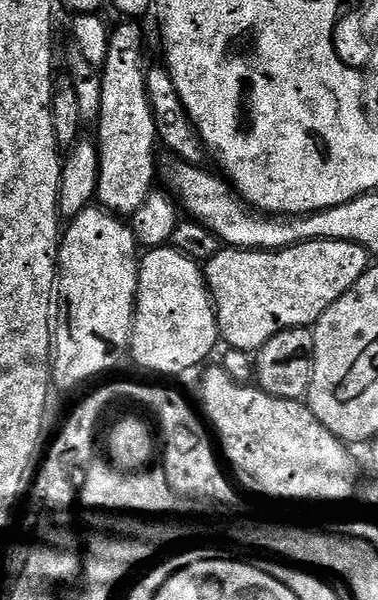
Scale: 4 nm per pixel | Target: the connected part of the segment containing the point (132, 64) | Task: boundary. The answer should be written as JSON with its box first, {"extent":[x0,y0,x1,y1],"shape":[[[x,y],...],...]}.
{"extent":[97,23,158,215],"shape":[[[122,23],[110,33],[107,59],[101,66],[102,99],[98,112],[98,192],[97,200],[118,215],[133,215],[142,201],[152,192],[154,181],[154,147],[158,143],[158,121],[150,106],[150,93],[146,90],[146,53],[142,50],[142,29],[138,23]]]}

